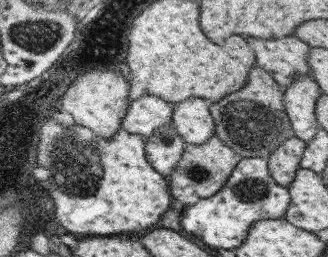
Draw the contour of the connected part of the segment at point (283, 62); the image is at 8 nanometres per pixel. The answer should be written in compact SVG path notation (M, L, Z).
M294 36L276 40L248 38L248 44L256 52L258 67L269 72L283 88L287 88L296 77L311 74L307 63L311 46Z

